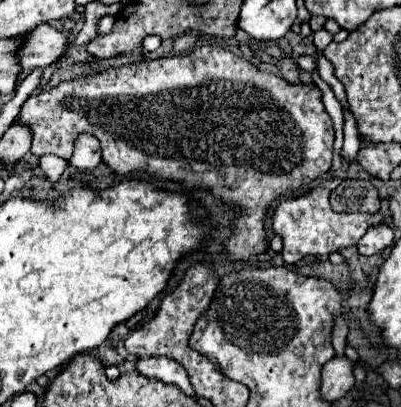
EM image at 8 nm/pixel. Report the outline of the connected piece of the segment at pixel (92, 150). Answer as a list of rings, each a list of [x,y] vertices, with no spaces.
[[[81,133],[75,139],[75,151],[73,151],[73,157],[69,163],[81,171],[95,169],[95,165],[101,163],[101,149],[99,149],[97,137],[93,137],[89,133]]]

